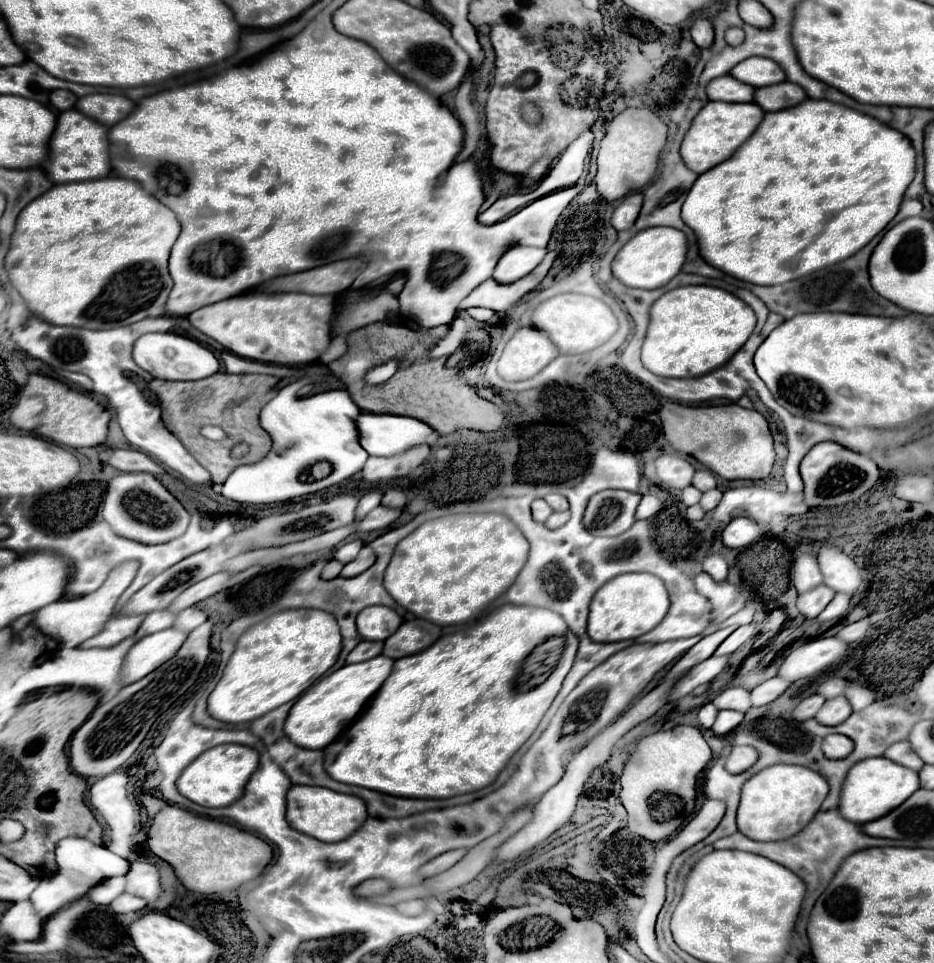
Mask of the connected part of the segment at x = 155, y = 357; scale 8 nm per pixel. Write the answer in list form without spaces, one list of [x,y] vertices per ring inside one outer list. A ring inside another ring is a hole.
[[[174,332],[168,334],[144,334],[142,338],[136,340],[134,352],[132,352],[134,362],[152,374],[154,378],[162,380],[196,380],[196,378],[208,378],[214,374],[220,364],[214,352],[206,346],[202,346],[198,340],[192,340],[188,336],[180,336]]]

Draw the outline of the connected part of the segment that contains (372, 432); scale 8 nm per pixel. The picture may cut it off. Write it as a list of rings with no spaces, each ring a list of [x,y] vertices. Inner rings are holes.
[[[360,412],[356,418],[360,446],[370,456],[392,456],[426,442],[432,428],[416,418]]]

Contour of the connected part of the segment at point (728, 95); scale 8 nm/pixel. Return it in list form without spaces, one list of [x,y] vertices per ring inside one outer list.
[[[730,74],[714,78],[708,86],[708,98],[710,100],[722,100],[722,102],[752,102],[754,98],[754,86],[744,84],[740,80],[734,80]]]

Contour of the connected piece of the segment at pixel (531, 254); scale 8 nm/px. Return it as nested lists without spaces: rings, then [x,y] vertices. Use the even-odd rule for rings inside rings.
[[[514,244],[500,256],[492,276],[502,284],[510,284],[512,280],[520,280],[520,276],[532,272],[532,268],[536,268],[536,264],[540,264],[544,256],[546,256],[544,248]]]

